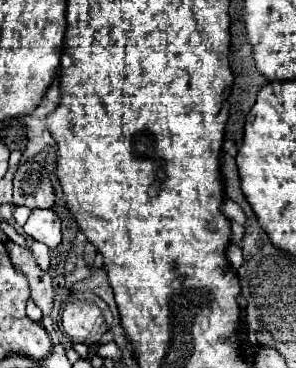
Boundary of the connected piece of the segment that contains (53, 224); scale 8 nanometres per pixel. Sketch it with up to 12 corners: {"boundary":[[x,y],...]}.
{"boundary":[[33,209],[25,235],[55,249],[61,219],[51,209]]}

